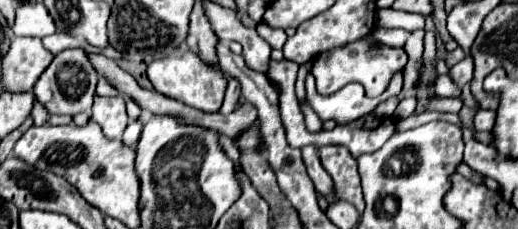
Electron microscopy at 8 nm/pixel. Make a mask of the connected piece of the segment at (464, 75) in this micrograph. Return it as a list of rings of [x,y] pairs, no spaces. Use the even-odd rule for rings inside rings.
[[[465,55],[463,61],[459,61],[457,65],[451,67],[451,77],[459,87],[467,85],[473,79],[473,59],[471,59],[471,55]]]

